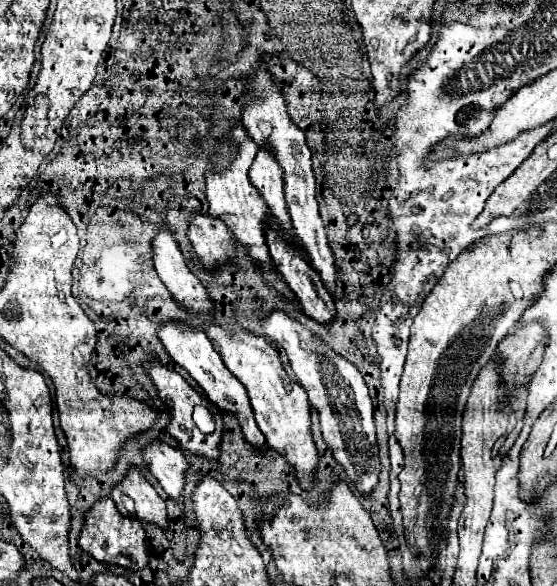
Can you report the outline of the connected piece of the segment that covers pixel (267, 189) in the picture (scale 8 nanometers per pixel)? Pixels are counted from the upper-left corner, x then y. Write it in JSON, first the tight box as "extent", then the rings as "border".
{"extent":[249,151,293,237],"border":[[[259,151],[251,169],[249,179],[253,187],[259,191],[259,197],[265,199],[277,227],[283,231],[283,235],[293,237],[293,225],[291,217],[287,213],[287,203],[283,197],[283,171],[279,165],[275,165],[275,157],[269,157],[267,151]]]}

